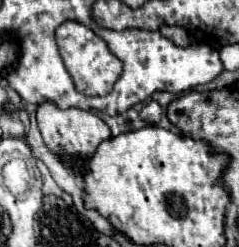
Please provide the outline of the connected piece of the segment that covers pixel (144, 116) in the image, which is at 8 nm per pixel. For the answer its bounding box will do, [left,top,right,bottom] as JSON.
[139,100,163,124]

